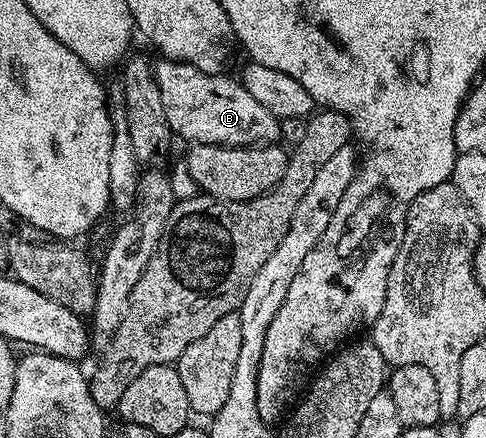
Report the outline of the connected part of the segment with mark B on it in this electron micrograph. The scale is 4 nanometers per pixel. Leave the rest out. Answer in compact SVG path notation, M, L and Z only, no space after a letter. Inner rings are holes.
M160 58L154 64L156 70L156 81L158 82L158 91L162 94L162 106L166 110L166 122L170 126L173 135L180 136L187 142L192 144L224 144L227 148L246 148L249 146L259 146L261 144L274 144L281 139L280 137L280 121L274 115L270 114L270 110L266 110L266 106L262 106L262 102L258 102L258 98L254 98L254 94L250 94L250 90L246 90L243 83L239 79L236 80L232 76L221 73L203 73L202 70L196 69L191 64L186 64L180 60L169 60Z

